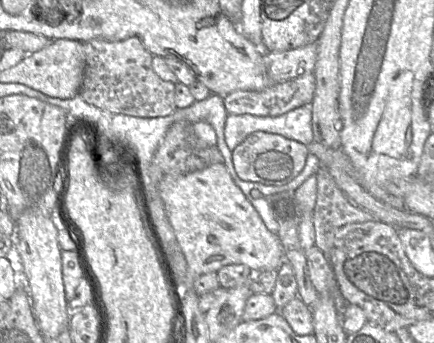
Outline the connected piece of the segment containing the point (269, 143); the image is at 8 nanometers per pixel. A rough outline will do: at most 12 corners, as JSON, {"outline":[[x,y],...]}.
{"outline":[[254,132],[232,152],[240,179],[267,186],[304,169],[307,146]]}

